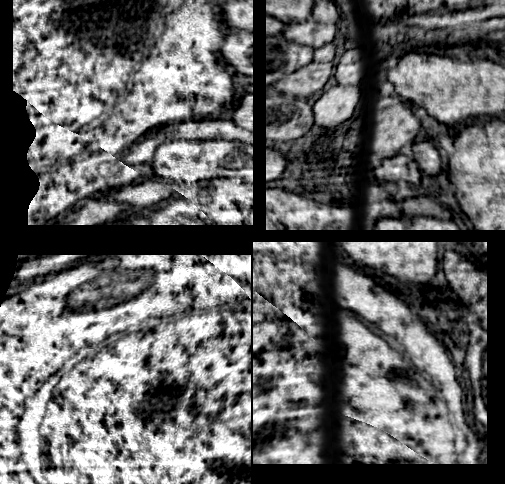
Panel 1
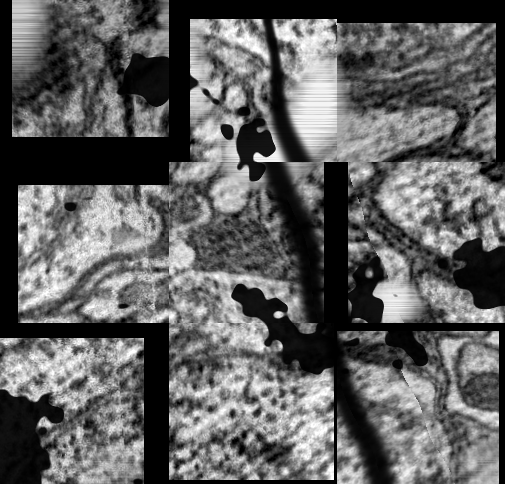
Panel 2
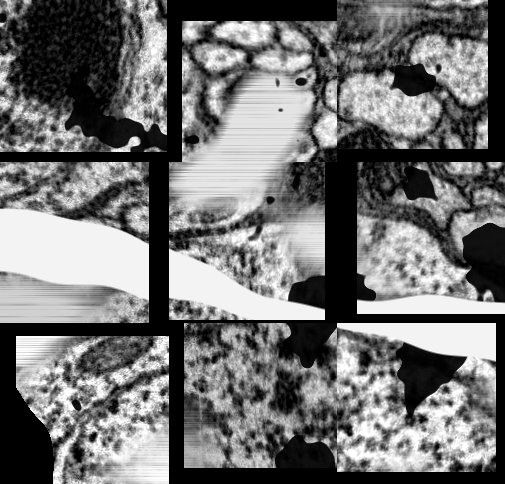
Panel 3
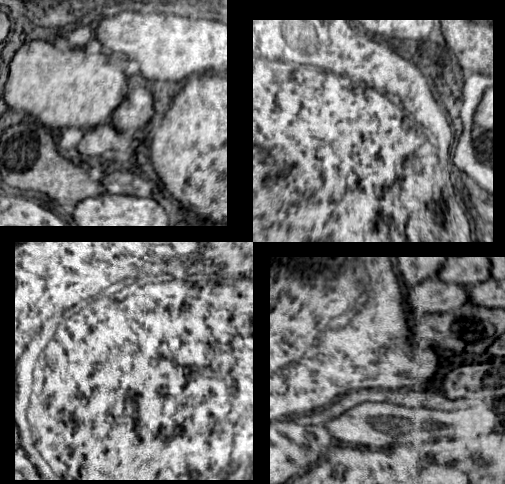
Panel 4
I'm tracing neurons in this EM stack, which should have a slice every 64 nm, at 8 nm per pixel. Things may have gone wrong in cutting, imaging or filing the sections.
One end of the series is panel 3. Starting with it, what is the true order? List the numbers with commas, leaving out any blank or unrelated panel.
3, 1, 2, 4

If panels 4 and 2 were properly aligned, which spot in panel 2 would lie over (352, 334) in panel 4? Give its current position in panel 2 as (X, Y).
(97, 197)

